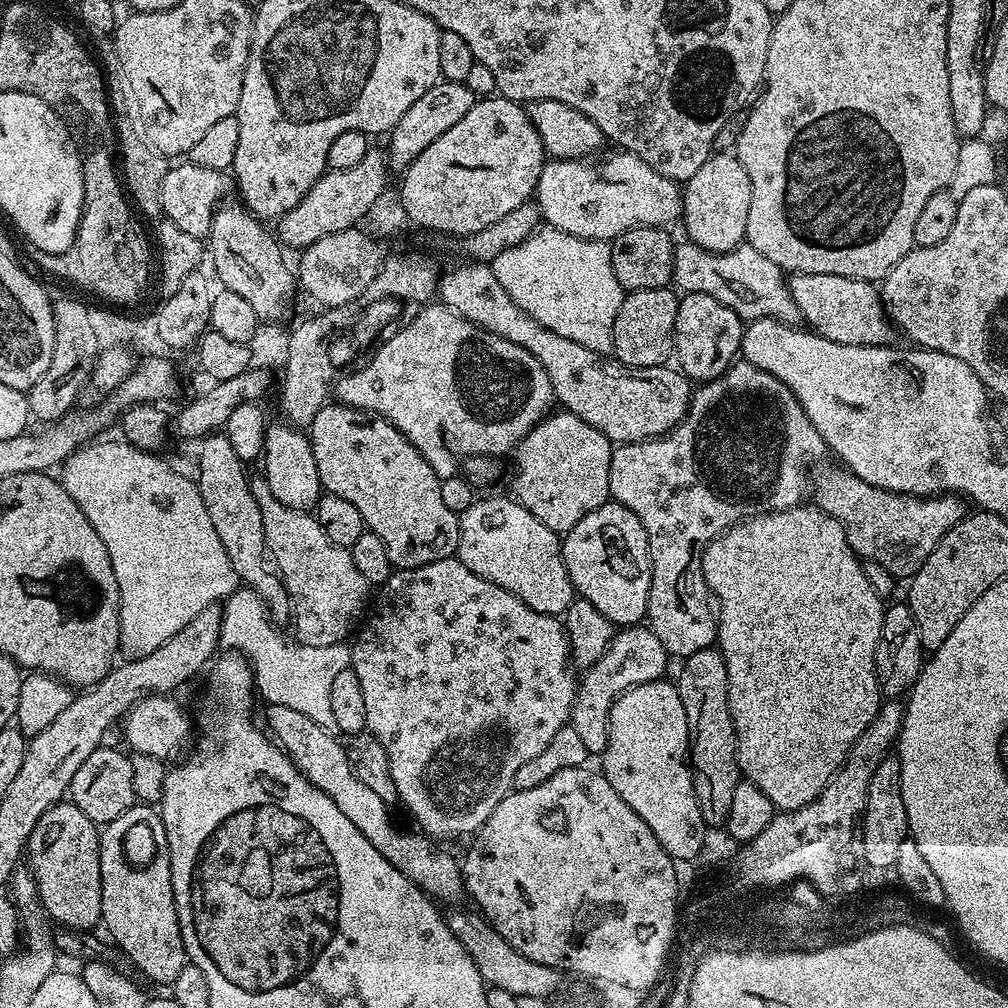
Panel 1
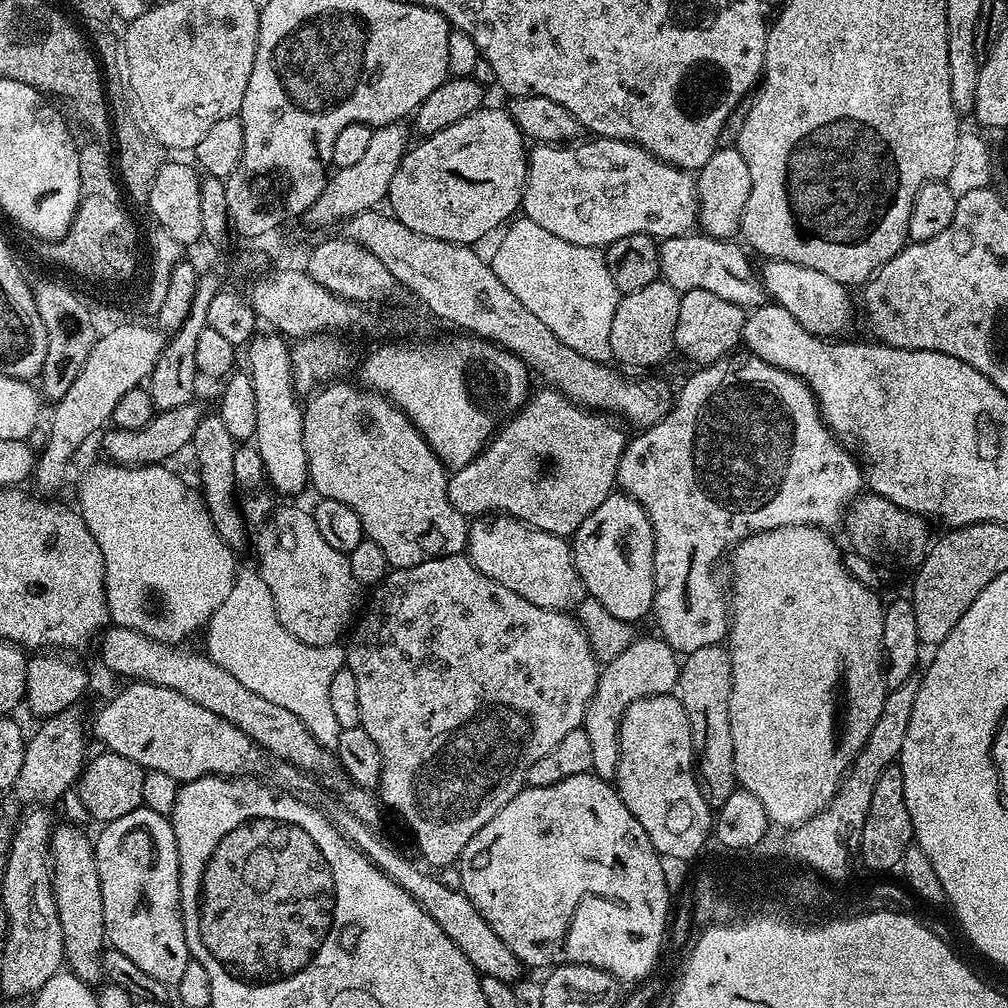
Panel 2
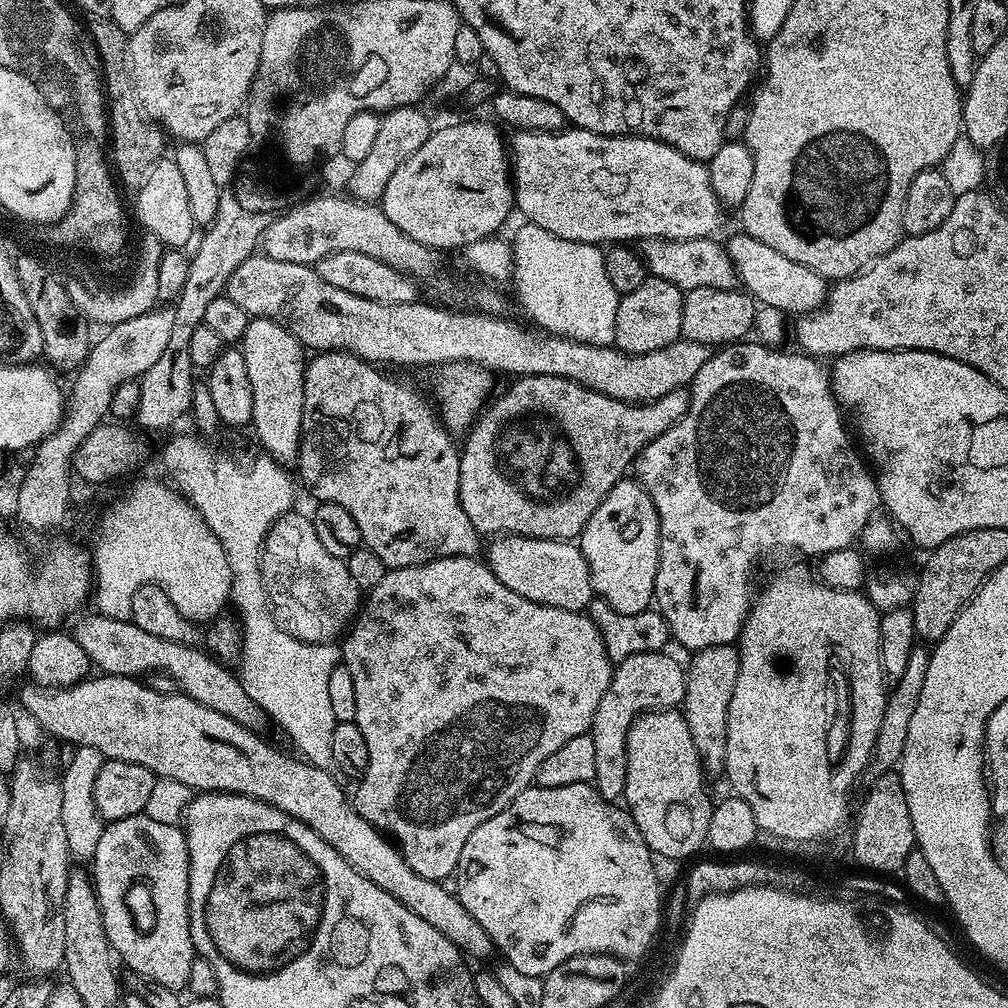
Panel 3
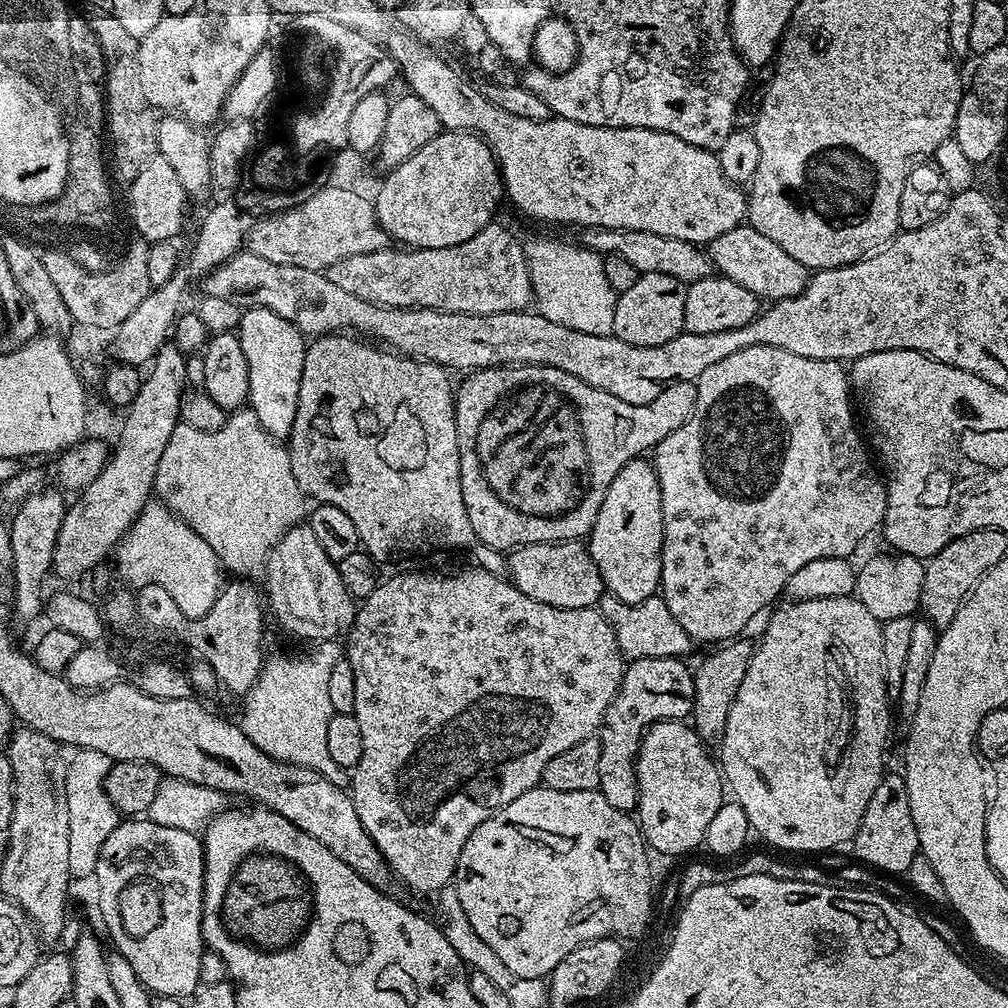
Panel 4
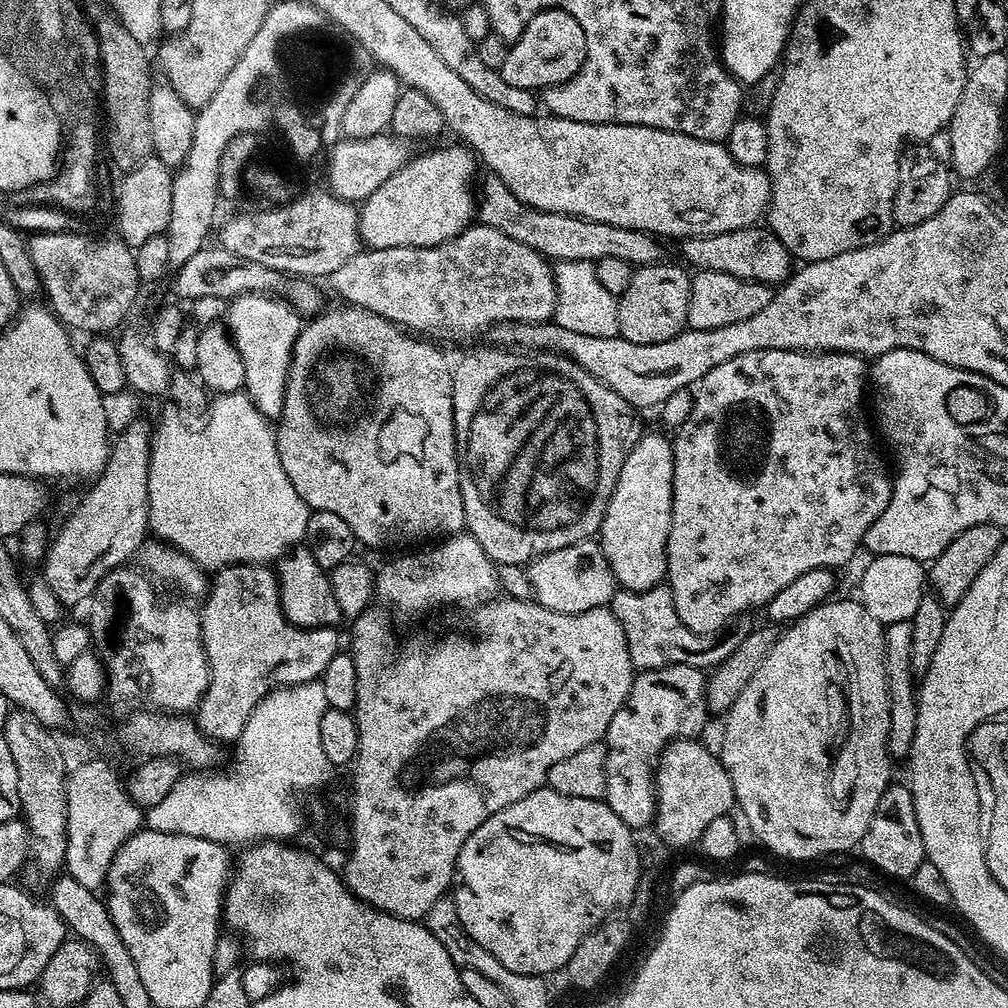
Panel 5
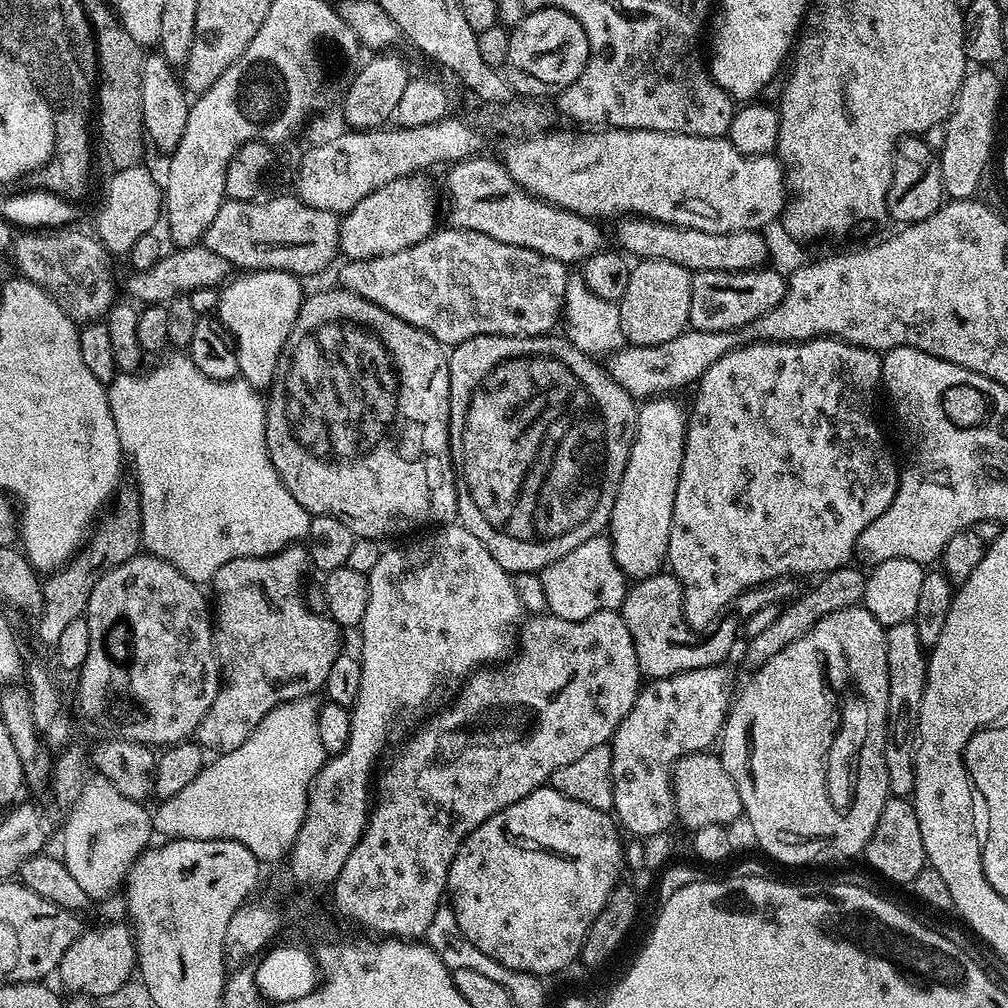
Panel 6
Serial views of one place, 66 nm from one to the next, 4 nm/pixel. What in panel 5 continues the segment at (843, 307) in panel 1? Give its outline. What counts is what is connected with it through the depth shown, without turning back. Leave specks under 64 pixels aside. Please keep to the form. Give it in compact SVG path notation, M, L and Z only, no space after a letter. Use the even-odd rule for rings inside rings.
M753 226L739 228L733 232L710 234L709 236L690 236L679 241L680 252L685 265L693 264L693 269L706 272L725 272L734 278L754 280L758 284L779 286L790 275L790 257L786 246L767 227Z

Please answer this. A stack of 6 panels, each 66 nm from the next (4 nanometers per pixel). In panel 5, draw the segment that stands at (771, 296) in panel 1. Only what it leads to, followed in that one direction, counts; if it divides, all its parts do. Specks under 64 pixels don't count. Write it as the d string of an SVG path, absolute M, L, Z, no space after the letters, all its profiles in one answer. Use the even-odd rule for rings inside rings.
M485 175L484 185L478 188L478 220L494 230L502 230L514 242L530 246L530 250L539 252L549 262L562 260L591 260L602 258L622 258L622 262L631 264L633 269L645 268L661 263L665 259L664 248L659 239L650 232L639 232L622 226L610 226L606 222L594 222L570 214L543 212L523 204L502 182L499 176Z

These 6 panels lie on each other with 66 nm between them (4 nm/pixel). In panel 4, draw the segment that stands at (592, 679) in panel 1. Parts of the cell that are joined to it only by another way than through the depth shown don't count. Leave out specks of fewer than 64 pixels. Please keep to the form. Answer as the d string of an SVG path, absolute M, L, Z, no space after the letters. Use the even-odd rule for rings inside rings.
M671 656L670 658L638 658L631 661L624 669L624 677L620 688L614 694L610 706L604 715L604 722L598 729L600 749L602 754L598 757L599 791L618 810L631 813L636 807L638 786L636 785L636 755L640 752L640 740L651 724L659 720L684 720L691 717L692 703L694 702L694 672L691 667L684 665L683 659Z

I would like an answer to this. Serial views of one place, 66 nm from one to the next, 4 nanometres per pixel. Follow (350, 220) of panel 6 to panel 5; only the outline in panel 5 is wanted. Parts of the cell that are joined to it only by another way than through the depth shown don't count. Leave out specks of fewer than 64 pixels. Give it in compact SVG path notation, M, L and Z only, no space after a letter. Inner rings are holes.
M456 144L424 152L421 156L413 155L359 205L360 239L368 248L429 248L454 239L470 227L478 212L474 188L471 188L478 160L467 147Z

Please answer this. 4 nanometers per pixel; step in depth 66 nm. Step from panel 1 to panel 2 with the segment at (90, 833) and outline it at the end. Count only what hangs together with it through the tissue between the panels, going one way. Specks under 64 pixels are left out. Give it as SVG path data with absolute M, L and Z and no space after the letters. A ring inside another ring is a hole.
M64 822L61 828L59 825L55 829L54 839L50 845L52 885L58 906L58 922L62 922L64 959L67 967L83 984L96 986L101 983L102 973L105 971L101 960L106 948L102 918L102 886L98 878L93 837L88 837L76 828L79 827L75 823Z

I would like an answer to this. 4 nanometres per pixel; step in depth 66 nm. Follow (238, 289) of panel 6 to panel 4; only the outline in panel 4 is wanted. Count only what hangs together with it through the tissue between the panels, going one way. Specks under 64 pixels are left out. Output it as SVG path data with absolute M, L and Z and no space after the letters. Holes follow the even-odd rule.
M265 308L247 309L240 317L238 335L242 342L242 354L246 354L246 366L250 370L250 410L274 438L286 438L292 433L294 414L298 402L298 386L302 380L305 337L286 318L278 318Z

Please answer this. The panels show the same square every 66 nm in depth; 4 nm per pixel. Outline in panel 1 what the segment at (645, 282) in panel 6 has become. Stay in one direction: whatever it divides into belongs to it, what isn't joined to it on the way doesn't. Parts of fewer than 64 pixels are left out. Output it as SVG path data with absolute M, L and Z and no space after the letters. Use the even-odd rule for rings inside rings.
M671 287L627 293L622 306L618 306L618 318L614 318L614 342L612 343L611 355L621 364L631 368L649 368L659 364L667 365L674 352L672 339L674 338L674 322L679 305L677 293Z

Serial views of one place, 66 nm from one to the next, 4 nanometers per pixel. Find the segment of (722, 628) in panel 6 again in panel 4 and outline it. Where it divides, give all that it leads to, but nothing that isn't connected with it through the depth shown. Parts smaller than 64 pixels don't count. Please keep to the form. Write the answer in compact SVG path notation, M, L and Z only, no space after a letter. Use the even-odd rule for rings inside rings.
M605 594L601 596L598 605L602 618L610 622L614 630L614 638L618 638L620 652L625 661L631 662L638 658L677 658L687 657L687 652L694 648L694 642L674 622L674 614L670 614L670 606L666 606L663 596L657 594L646 598L637 604L627 604L616 596Z

